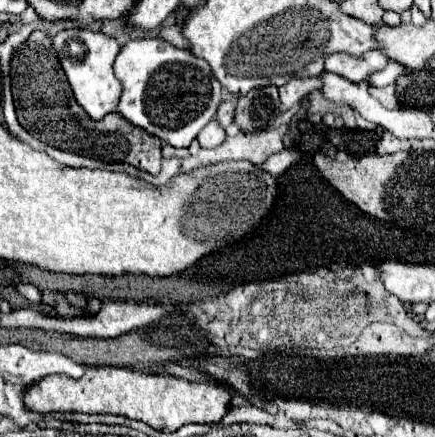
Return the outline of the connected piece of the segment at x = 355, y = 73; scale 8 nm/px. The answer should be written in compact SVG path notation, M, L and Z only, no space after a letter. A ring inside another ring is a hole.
M371 50L361 56L349 56L343 52L335 52L325 58L325 72L339 74L351 82L363 82L369 76L369 72L381 70L387 62L389 58L379 50Z

